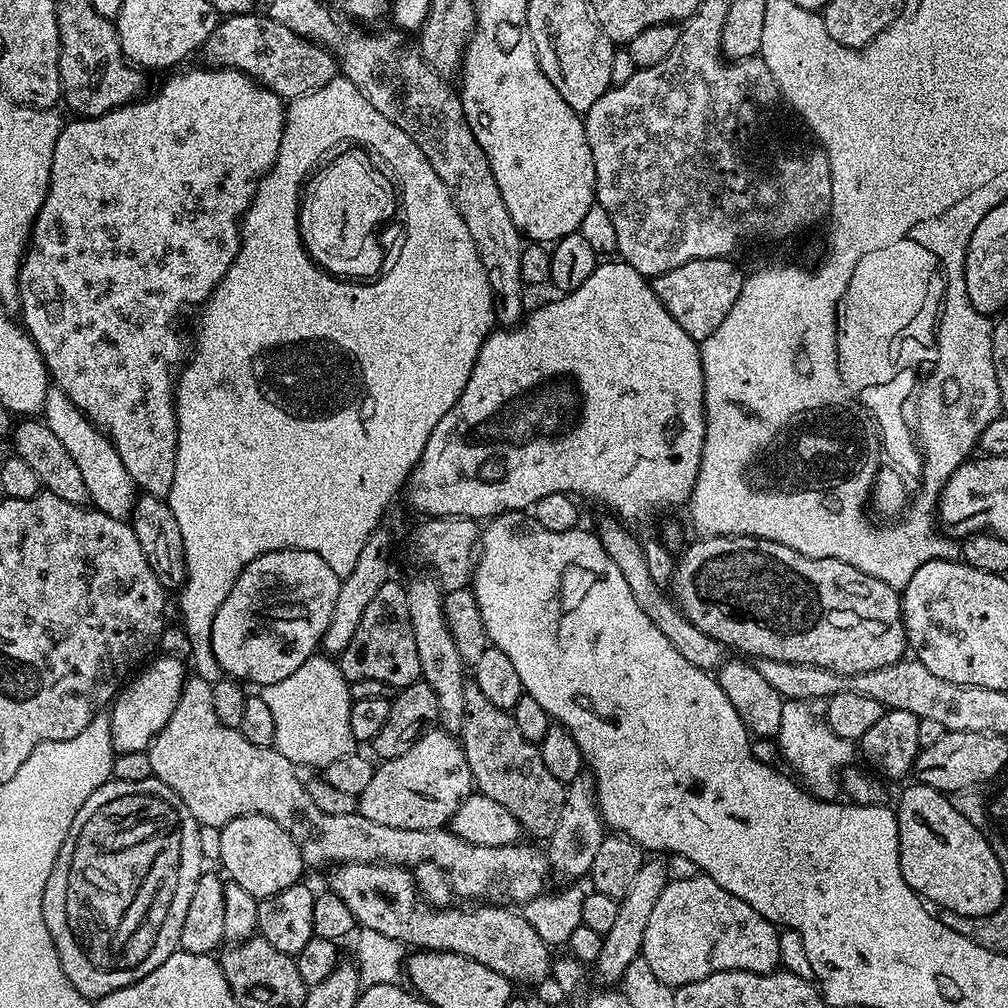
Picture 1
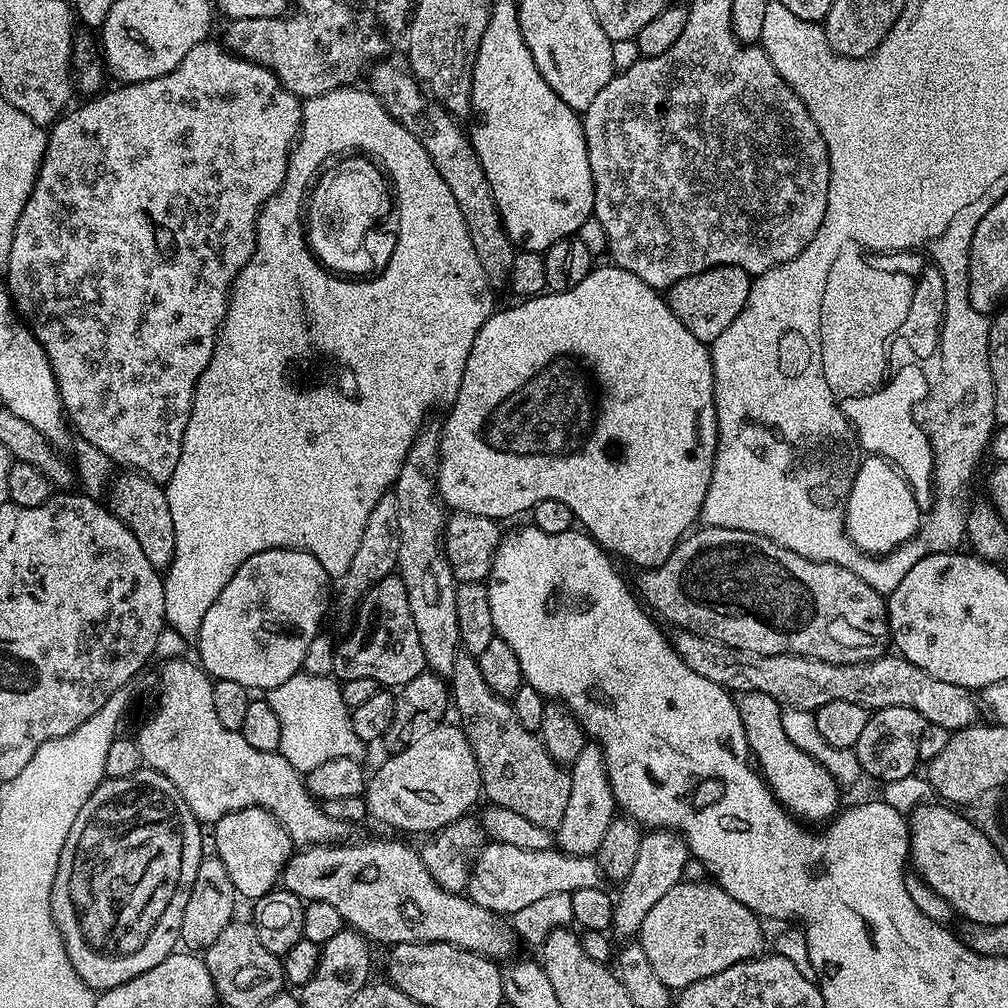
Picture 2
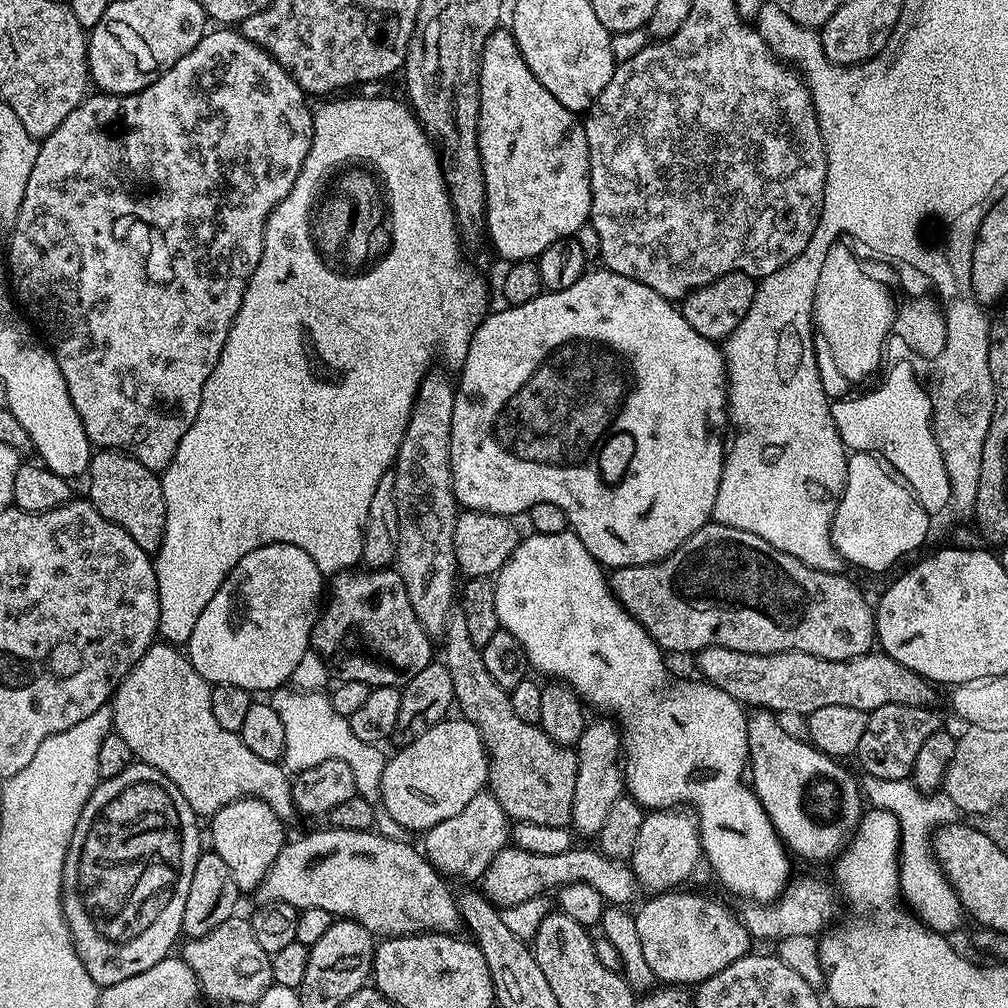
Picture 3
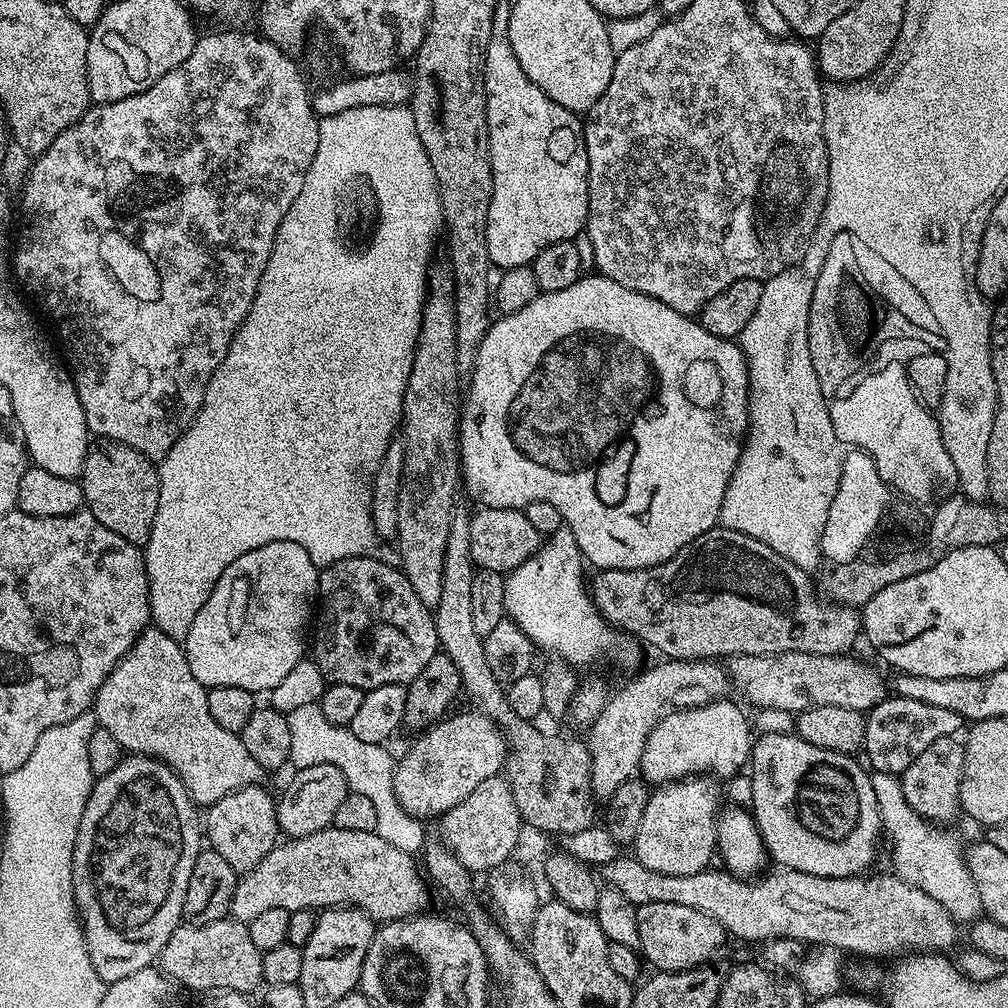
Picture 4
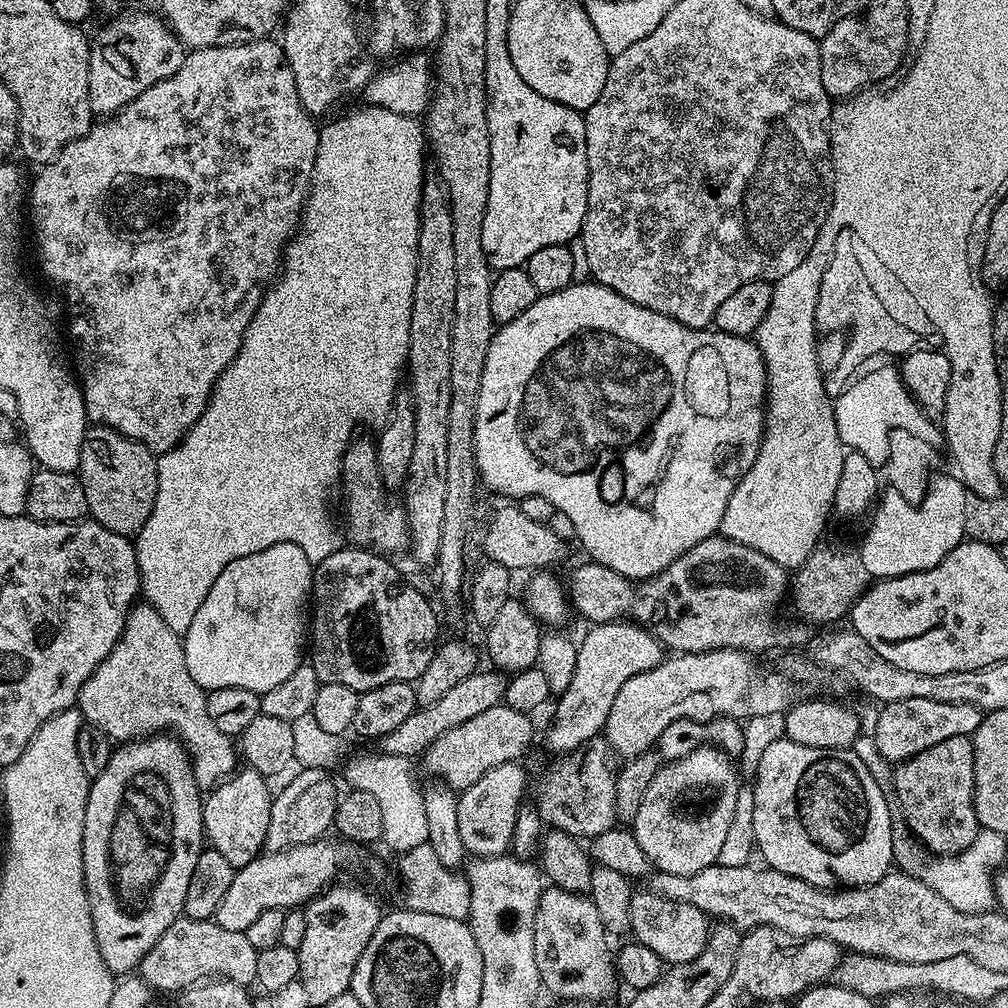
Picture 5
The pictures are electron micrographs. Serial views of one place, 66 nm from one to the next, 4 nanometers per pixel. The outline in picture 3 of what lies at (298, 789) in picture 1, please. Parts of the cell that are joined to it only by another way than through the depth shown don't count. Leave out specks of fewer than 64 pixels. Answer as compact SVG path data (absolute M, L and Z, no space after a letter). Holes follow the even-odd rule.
M154 642L125 674L124 681L112 694L112 727L125 740L126 746L130 746L133 757L139 763L149 764L151 768L166 774L166 778L170 778L170 782L182 790L182 798L186 798L197 817L211 818L218 810L222 810L222 806L252 796L266 802L266 806L270 806L280 820L291 821L294 805L289 773L277 761L258 758L258 754L253 754L246 742L242 742L239 734L218 726L214 709L210 707L211 693L212 685L202 678L202 674L198 674L198 670L194 670L179 647L167 642ZM509 846L490 862L482 877L482 891L493 904L507 906L526 902L535 896L543 896L550 889L559 890L565 884L584 881L592 886L602 896L605 902L612 906L628 906L638 893L638 881L632 872L631 863L623 860L612 860L603 852L592 848L574 846L562 854L547 856L546 854L530 854L526 850Z

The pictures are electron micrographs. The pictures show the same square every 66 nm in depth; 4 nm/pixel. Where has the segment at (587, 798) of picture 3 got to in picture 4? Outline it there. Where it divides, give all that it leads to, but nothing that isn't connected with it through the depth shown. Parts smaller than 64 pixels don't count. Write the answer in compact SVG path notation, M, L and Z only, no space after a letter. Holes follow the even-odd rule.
M709 658L707 660L669 660L665 659L664 664L656 664L653 668L648 668L645 672L640 673L638 676L634 677L629 684L624 685L622 688L618 689L617 692L613 691L609 695L608 700L604 704L604 709L598 714L598 718L590 725L587 729L588 736L586 735L586 743L588 749L590 750L590 782L592 783L592 794L596 798L607 798L614 794L614 790L618 790L618 786L622 786L622 782L633 779L640 771L640 759L644 753L644 747L646 742L650 738L650 734L654 730L654 726L659 722L663 716L667 716L670 710L679 710L681 708L701 708L703 704L710 704L713 700L718 700L729 695L730 692L730 681L728 678L727 671L723 667L720 668L715 659Z

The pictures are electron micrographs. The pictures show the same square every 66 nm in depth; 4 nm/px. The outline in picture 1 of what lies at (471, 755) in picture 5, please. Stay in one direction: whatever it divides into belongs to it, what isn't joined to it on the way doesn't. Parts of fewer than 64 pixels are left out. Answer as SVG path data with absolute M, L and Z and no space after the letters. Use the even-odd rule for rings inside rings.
M429 730L402 754L393 760L383 761L373 771L370 786L362 790L358 798L358 810L370 822L379 822L381 826L398 826L398 830L430 830L445 827L452 815L467 796L473 795L474 785L470 766L466 762L464 745L453 733L443 730Z

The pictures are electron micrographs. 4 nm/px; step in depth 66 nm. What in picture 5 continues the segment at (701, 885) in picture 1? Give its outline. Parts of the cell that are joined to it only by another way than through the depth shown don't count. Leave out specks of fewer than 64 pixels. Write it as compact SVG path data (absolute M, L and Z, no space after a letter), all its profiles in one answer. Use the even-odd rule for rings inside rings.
M647 890L637 891L630 902L630 914L632 926L630 929L635 943L642 946L650 946L654 954L665 965L671 966L690 962L702 954L704 947L708 945L708 929L710 917L698 906L686 906L686 902L670 902L670 898L662 898L658 894Z

